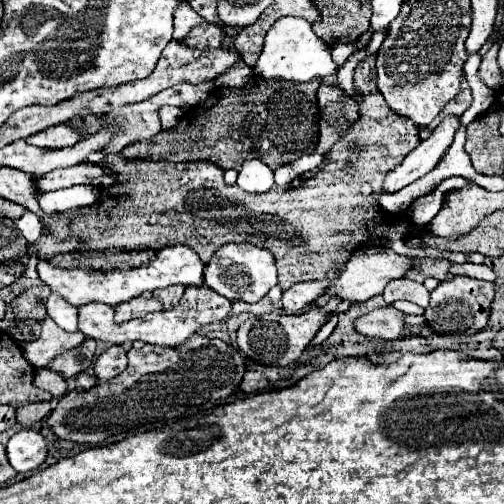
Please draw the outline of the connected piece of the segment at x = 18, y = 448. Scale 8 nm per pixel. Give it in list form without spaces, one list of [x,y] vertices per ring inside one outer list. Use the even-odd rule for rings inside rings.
[[[20,431],[6,445],[8,461],[18,473],[38,469],[46,461],[46,441],[38,431]]]

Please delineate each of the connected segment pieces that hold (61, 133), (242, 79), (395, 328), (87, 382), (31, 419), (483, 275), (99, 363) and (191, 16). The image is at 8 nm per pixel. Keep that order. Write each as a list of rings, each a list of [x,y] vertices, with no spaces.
[[[68,123],[48,127],[26,139],[26,143],[44,147],[44,149],[64,149],[64,147],[76,145],[78,141],[80,141],[80,133],[76,133],[76,129],[68,129]]]
[[[240,61],[240,65],[232,65],[230,73],[224,77],[216,77],[216,87],[244,87],[248,83],[248,77],[252,75],[252,69]]]
[[[394,307],[374,309],[368,315],[356,321],[356,331],[368,337],[382,337],[382,339],[398,339],[404,327],[404,313],[396,311]]]
[[[80,373],[80,377],[76,377],[76,389],[78,391],[88,391],[96,383],[98,383],[98,379],[94,375],[88,375],[88,373]]]
[[[28,403],[28,405],[22,405],[18,407],[18,423],[24,425],[24,427],[30,427],[34,423],[38,423],[40,419],[48,417],[48,413],[52,411],[52,403]]]
[[[462,263],[462,265],[452,265],[450,267],[452,275],[464,275],[464,277],[472,277],[472,279],[482,279],[482,281],[494,281],[494,271],[490,267],[482,265],[474,265],[474,263]]]
[[[114,345],[106,351],[102,351],[94,363],[94,373],[100,381],[110,381],[116,375],[120,375],[128,365],[126,349],[122,345]]]
[[[188,3],[180,5],[174,13],[174,39],[182,39],[198,23],[202,23],[202,17],[198,13],[192,13],[192,7]]]

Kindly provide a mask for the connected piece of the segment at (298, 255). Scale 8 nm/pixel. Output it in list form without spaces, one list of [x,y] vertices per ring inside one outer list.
[[[368,55],[356,67],[354,77],[356,92],[362,95],[360,101],[360,119],[348,129],[348,133],[324,155],[324,163],[296,177],[288,187],[274,185],[266,193],[250,195],[242,191],[238,185],[226,185],[222,175],[224,171],[210,161],[186,161],[186,163],[170,163],[170,161],[144,161],[144,159],[126,159],[122,153],[104,157],[98,165],[106,167],[114,173],[116,181],[108,187],[100,187],[100,195],[94,205],[80,207],[70,219],[70,237],[58,241],[56,237],[42,235],[28,255],[36,253],[38,259],[52,259],[58,253],[68,253],[78,249],[80,245],[88,245],[88,249],[154,249],[160,251],[164,245],[188,245],[194,249],[204,263],[210,261],[216,249],[224,243],[252,243],[256,247],[268,249],[274,255],[278,267],[278,283],[284,289],[290,289],[294,283],[302,281],[316,281],[328,275],[328,269],[340,261],[340,257],[350,257],[356,249],[380,249],[388,247],[386,239],[386,223],[376,225],[376,219],[386,215],[378,207],[378,195],[382,193],[380,185],[388,171],[392,171],[408,151],[412,151],[418,143],[418,131],[412,121],[406,117],[396,117],[392,109],[388,109],[382,93],[376,84],[376,55]]]

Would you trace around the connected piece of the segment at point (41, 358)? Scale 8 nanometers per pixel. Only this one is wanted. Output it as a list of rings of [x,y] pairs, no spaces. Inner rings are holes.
[[[50,317],[42,325],[42,335],[34,343],[22,343],[22,353],[36,369],[46,367],[56,355],[70,351],[84,341],[84,333],[66,333]]]

